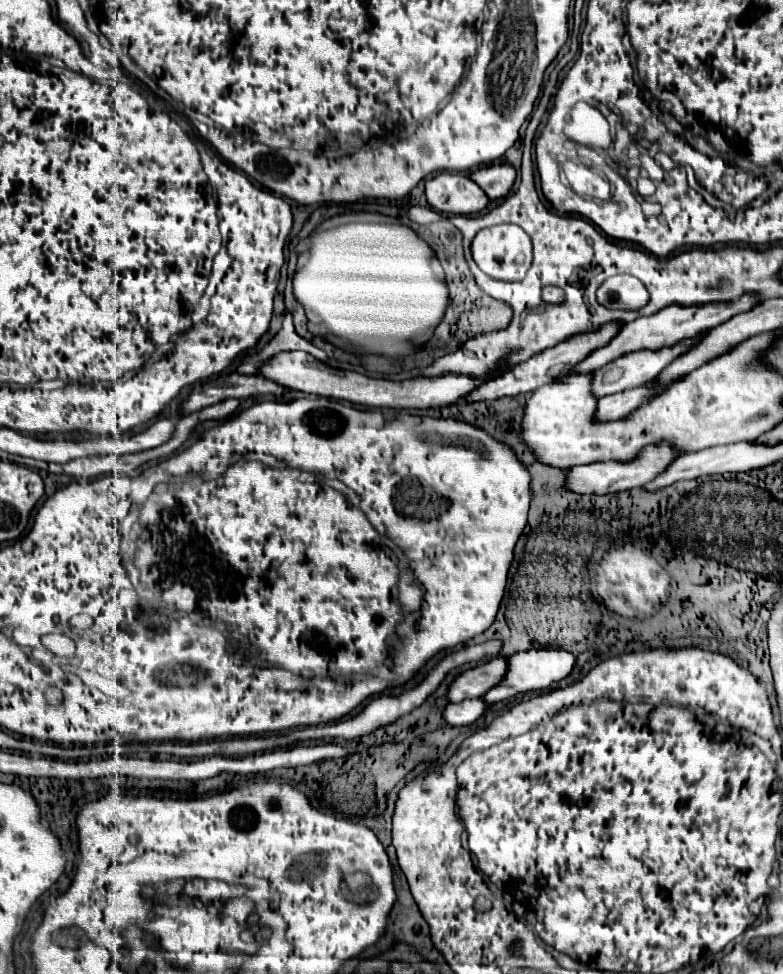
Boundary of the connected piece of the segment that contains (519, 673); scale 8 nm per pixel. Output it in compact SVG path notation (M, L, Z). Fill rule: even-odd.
M532 649L532 651L514 653L506 661L508 661L508 673L504 675L504 679L498 685L494 685L488 693L484 693L484 701L488 701L488 703L504 701L508 697L514 697L514 695L526 693L526 691L548 689L552 683L564 679L572 671L576 659L568 651L558 651L558 649Z

